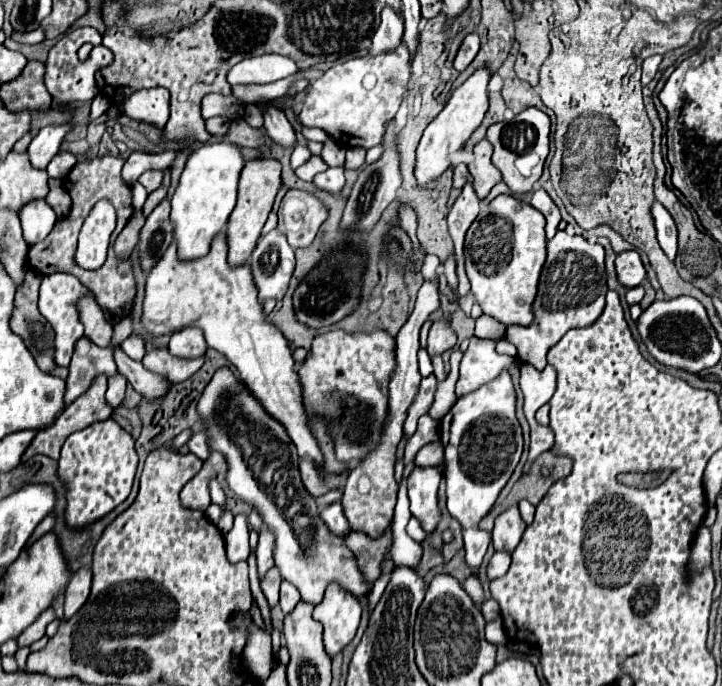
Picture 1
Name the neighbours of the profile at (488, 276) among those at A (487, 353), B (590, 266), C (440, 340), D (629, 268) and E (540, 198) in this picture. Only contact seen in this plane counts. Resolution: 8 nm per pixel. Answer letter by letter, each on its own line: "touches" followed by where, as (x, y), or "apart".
A: apart
B: touches (536, 292)
C: apart
D: apart
E: touches (542, 215)

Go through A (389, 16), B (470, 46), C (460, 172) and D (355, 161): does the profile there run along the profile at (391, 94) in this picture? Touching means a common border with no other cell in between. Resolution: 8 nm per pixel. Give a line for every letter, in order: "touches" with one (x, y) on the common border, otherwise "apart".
A: touches (386, 52)
B: apart
C: apart
D: touches (358, 147)

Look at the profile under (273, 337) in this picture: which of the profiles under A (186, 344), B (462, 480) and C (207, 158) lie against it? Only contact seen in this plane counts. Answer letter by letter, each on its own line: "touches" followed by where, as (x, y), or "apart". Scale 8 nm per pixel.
A: touches (194, 327)
B: apart
C: touches (199, 257)

